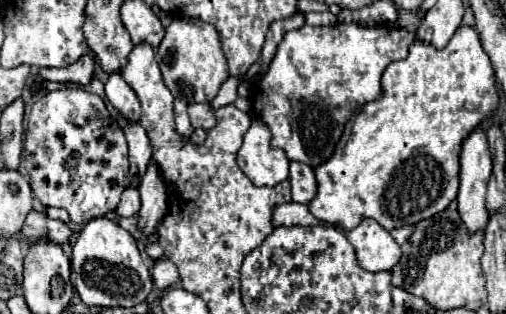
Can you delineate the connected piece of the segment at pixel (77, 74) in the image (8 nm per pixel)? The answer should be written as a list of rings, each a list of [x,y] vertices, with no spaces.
[[[86,54],[76,64],[70,64],[66,68],[40,68],[38,74],[50,82],[72,82],[88,86],[94,76],[94,56]]]

